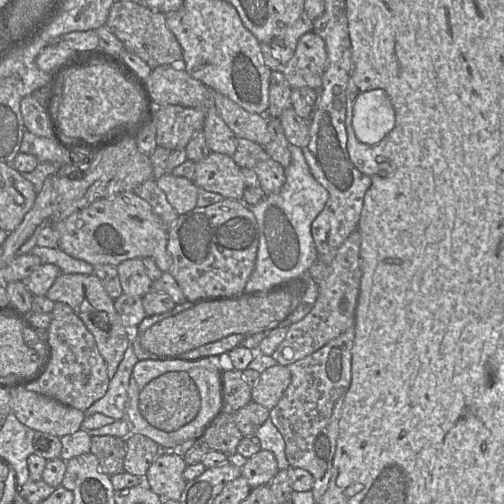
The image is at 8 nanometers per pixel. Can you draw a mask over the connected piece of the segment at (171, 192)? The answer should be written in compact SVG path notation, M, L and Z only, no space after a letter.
M164 173L156 183L179 215L188 213L197 206L199 187L194 181L174 176L172 173Z

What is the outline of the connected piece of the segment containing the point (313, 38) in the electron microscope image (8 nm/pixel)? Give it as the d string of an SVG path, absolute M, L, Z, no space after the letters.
M314 31L303 34L291 59L282 65L281 71L292 88L318 89L327 64L324 40Z

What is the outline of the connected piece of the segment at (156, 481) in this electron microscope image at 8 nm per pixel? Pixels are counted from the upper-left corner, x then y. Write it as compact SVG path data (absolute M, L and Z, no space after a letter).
M161 453L149 467L143 483L162 500L179 501L187 482L183 476L187 466L183 457Z

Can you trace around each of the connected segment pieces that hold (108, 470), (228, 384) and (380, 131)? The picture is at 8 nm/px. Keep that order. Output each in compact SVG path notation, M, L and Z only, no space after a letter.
M93 436L91 453L97 457L100 468L106 475L111 477L124 472L126 439L116 436Z
M226 367L222 372L224 409L235 412L252 402L251 388L245 382L242 371Z
M373 89L359 94L354 102L352 124L359 141L378 144L395 125L395 112L387 93Z

